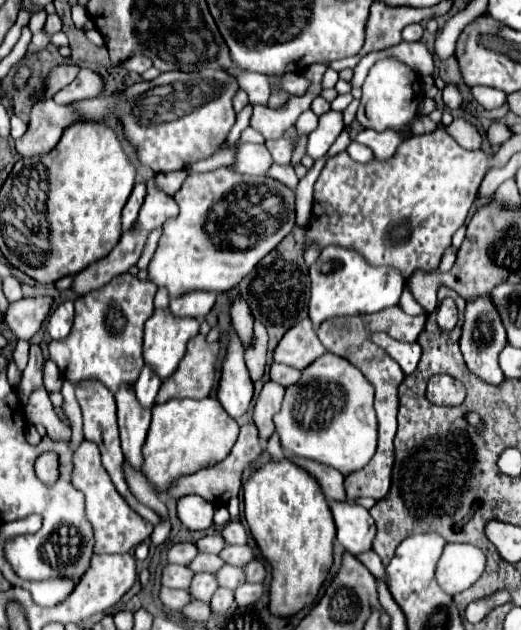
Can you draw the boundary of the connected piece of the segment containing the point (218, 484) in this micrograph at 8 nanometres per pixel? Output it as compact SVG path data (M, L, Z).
M241 425L239 439L237 439L237 443L233 445L231 453L229 453L223 461L219 461L219 463L213 465L213 467L199 469L197 473L177 477L177 479L171 483L171 487L167 489L167 497L179 499L179 497L183 497L183 495L193 493L193 495L199 495L199 497L207 499L207 501L209 501L211 505L215 505L215 507L223 507L223 505L227 505L227 501L229 501L233 495L237 497L237 493L239 493L239 489L241 489L241 473L243 473L243 469L245 469L253 459L257 459L259 455L261 455L261 443L259 443L257 427L255 427L255 425Z

